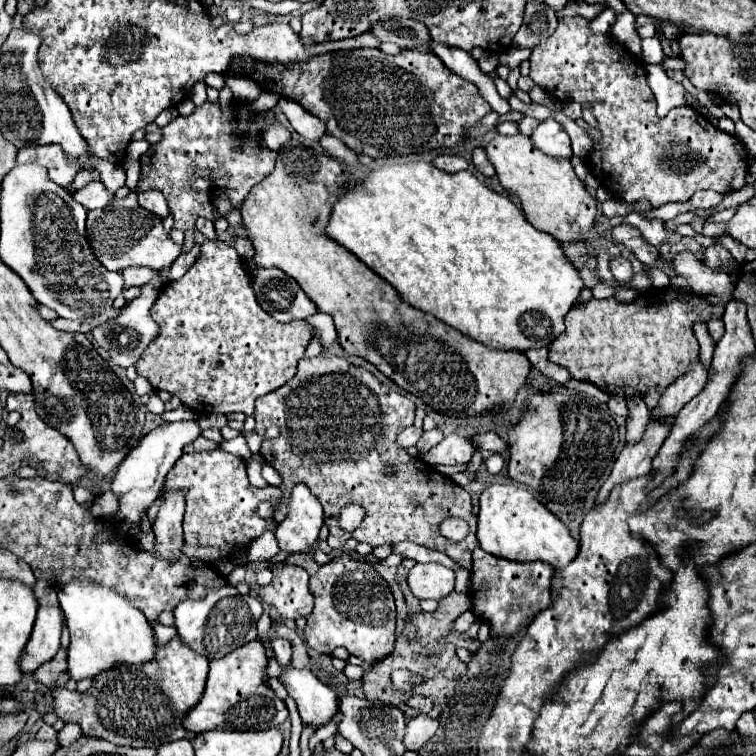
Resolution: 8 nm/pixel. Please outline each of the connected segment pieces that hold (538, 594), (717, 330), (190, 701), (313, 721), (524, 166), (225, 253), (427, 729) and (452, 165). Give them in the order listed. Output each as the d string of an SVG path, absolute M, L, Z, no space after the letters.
M482 549L472 553L472 581L470 581L470 601L472 611L480 621L490 625L490 635L514 635L526 629L532 617L542 609L552 605L552 573L554 569L546 563L516 563L488 555Z
M712 317L712 319L708 319L706 325L708 333L710 333L710 337L712 337L714 341L718 341L724 334L724 325L721 318L716 319L716 317Z
M174 637L166 645L156 645L156 657L148 663L138 663L138 665L116 665L108 671L102 671L100 675L94 677L92 687L86 693L78 691L68 691L68 689L54 689L54 713L66 721L66 723L76 723L82 727L82 735L86 737L96 737L104 739L112 745L118 747L154 747L158 749L164 743L176 741L176 739L192 739L194 735L188 733L182 727L182 717L184 713L200 701L204 683L208 675L208 659L202 657L200 653L192 651L180 637Z
M286 667L282 669L278 679L284 683L288 695L296 701L302 723L320 727L336 715L334 711L338 701L336 691L324 685L314 673L306 669Z
M496 135L486 143L484 151L496 169L500 185L520 199L526 219L538 231L550 233L558 241L584 241L598 237L594 231L596 199L578 181L570 159L540 153L526 135Z
M220 239L204 241L200 257L188 273L170 281L152 305L152 319L160 325L160 337L142 353L136 363L138 375L146 377L154 389L168 391L182 399L186 407L200 415L200 407L214 413L244 413L254 415L254 401L266 395L296 375L296 365L304 357L312 339L312 329L306 321L276 323L256 301L250 271L236 249Z
M416 715L406 721L404 747L410 751L418 751L438 729L438 717L432 715Z
M436 155L432 161L438 169L448 171L448 173L456 173L468 167L468 161L462 155Z

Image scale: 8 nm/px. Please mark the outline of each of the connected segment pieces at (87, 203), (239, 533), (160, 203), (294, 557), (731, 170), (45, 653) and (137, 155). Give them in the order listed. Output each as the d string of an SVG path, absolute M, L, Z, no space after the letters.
M92 181L88 183L84 189L78 189L76 193L72 193L72 197L86 209L86 211L92 211L92 209L104 209L112 199L112 191L108 191L102 185L102 181Z
M222 449L184 453L166 477L166 493L172 489L184 489L186 515L184 515L184 541L188 545L212 545L230 547L230 553L242 553L244 547L268 529L268 521L256 515L260 501L270 501L272 507L282 499L278 487L258 489L250 485L246 475L246 461L234 457Z
M148 189L148 191L144 191L144 193L138 193L138 203L140 203L144 209L156 213L156 215L162 217L162 219L170 213L164 195L158 193L156 189Z
M309 552L307 554L290 554L285 560L285 563L298 565L306 569L310 576L320 568L320 566L313 559L313 552Z
M580 15L560 19L554 35L534 47L530 57L530 77L534 83L544 85L554 99L578 99L580 103L588 101L592 105L592 113L598 121L598 131L602 131L602 139L594 141L586 163L590 173L612 197L626 203L638 203L640 199L646 199L652 209L656 209L666 203L688 201L698 189L732 193L746 185L748 151L738 141L738 137L716 129L696 109L680 107L672 109L666 117L658 117L656 99L648 85L644 65L638 63L622 45L618 45L612 35L592 33L590 19L584 19Z
M42 605L38 609L38 617L36 617L30 641L22 653L22 663L20 663L22 671L32 673L40 665L52 661L52 657L60 649L60 635L62 635L60 607Z
M146 140L132 141L127 148L127 155L132 159L139 160L150 147L150 143Z

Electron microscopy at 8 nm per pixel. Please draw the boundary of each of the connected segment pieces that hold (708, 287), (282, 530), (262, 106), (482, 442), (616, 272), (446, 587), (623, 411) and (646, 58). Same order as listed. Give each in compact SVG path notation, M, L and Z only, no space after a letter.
M682 251L674 257L674 273L682 275L694 293L708 293L718 297L720 301L730 301L734 293L734 284L726 271L712 271L702 261L698 261L692 253Z
M304 483L294 485L288 499L288 515L276 529L276 539L282 551L306 553L314 547L320 527L324 525L324 511L320 501Z
M262 92L259 98L250 104L250 109L253 112L273 109L277 105L279 98L280 96L276 93Z
M494 431L478 435L476 439L472 439L472 443L478 445L480 449L486 449L486 451L492 451L492 453L500 453L500 455L508 449L508 443L500 435L496 435Z
M614 257L610 261L610 271L612 275L616 277L616 281L620 285L630 285L632 279L634 279L634 269L632 269L632 263L626 259L626 257Z
M416 563L408 573L408 587L418 599L440 601L454 589L454 571L440 563Z
M611 395L608 399L608 409L616 415L628 415L628 409L626 409L626 399L617 395Z
M656 35L650 37L650 39L642 39L642 55L640 55L640 59L646 65L662 63L664 53L662 53L662 47L660 47L660 41L658 41Z

